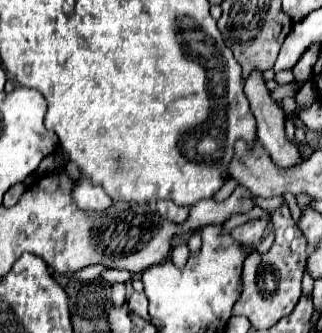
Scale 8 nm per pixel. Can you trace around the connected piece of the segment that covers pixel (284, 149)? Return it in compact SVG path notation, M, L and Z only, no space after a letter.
M259 69L249 73L245 81L245 95L257 119L257 137L265 151L271 155L271 161L283 169L301 163L303 155L299 147L285 135L285 113L281 105L271 97L271 91L267 89Z

